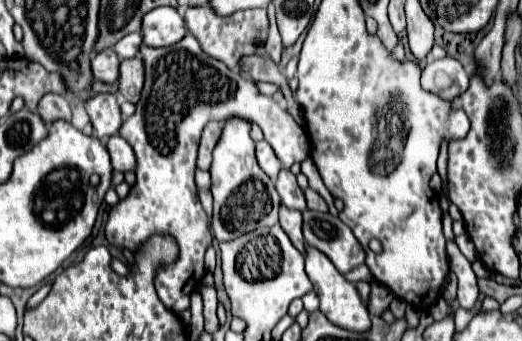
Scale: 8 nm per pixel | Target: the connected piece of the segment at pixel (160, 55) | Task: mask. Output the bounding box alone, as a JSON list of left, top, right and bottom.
[106,33,310,313]

